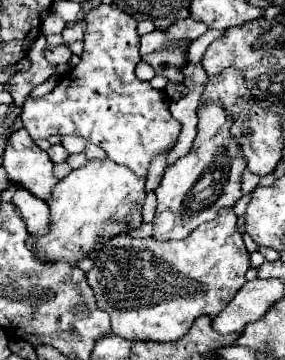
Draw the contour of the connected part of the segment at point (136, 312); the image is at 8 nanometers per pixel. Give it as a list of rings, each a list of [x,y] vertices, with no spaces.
[[[230,207],[180,241],[132,239],[124,233],[100,241],[92,251],[94,267],[88,271],[88,285],[96,291],[98,307],[110,315],[112,331],[136,341],[176,341],[190,331],[196,317],[216,317],[246,283],[246,271],[250,267],[250,255],[236,229],[236,221],[238,217]]]

